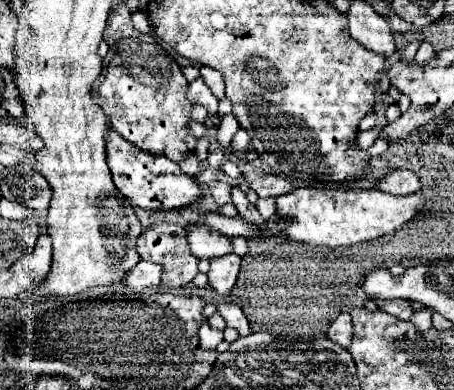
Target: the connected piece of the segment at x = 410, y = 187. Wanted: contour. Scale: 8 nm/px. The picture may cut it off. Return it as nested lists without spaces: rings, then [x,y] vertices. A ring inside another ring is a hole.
[[[396,169],[388,175],[384,175],[382,179],[378,179],[376,189],[386,191],[390,195],[406,195],[406,193],[416,193],[422,187],[420,179],[406,169]]]

